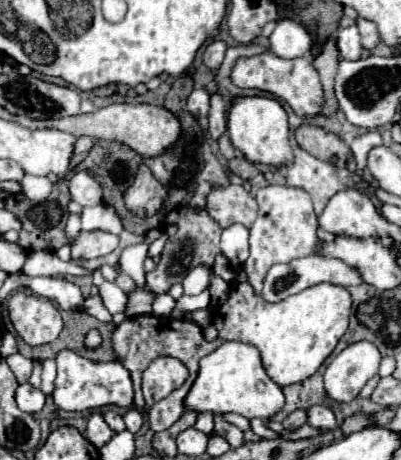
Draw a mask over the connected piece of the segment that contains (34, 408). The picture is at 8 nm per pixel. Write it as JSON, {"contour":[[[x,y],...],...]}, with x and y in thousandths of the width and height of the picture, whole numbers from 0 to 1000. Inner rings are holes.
{"contour":[[[55,833],[40,846],[40,876],[65,898],[95,898],[105,893],[115,872],[115,859],[100,846],[85,846],[75,833]]]}

